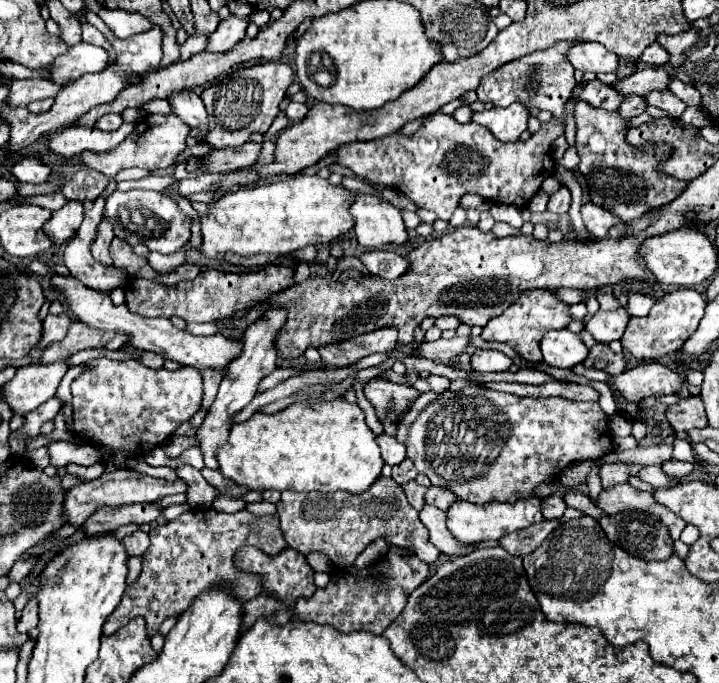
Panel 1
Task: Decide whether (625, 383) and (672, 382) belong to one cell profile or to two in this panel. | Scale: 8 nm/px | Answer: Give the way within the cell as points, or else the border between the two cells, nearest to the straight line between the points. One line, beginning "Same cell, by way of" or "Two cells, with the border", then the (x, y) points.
Same cell, by way of (669, 377)

